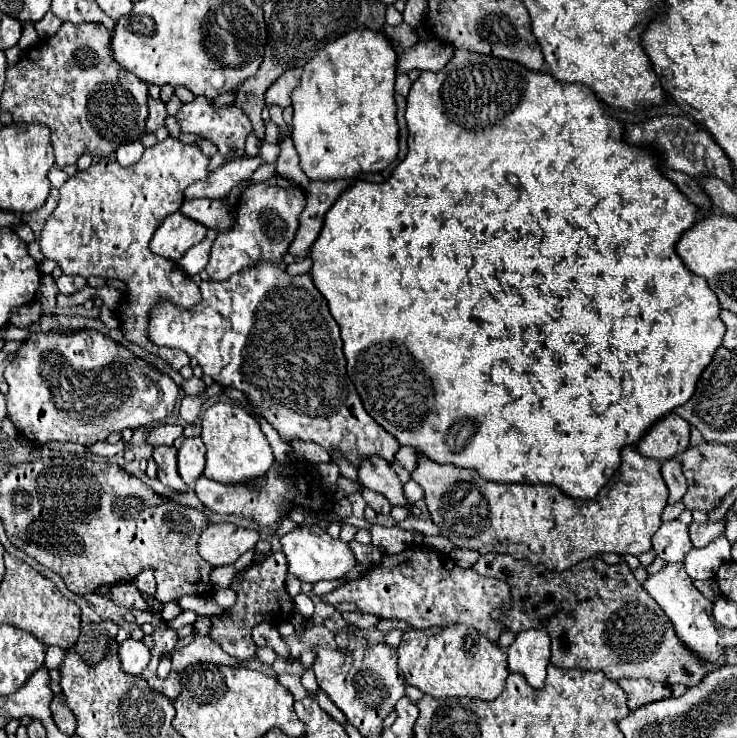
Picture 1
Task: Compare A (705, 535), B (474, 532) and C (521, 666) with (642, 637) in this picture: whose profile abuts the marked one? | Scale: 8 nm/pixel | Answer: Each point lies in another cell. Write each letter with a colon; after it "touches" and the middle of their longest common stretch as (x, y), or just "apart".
A: apart
B: touches (539, 563)
C: touches (548, 637)

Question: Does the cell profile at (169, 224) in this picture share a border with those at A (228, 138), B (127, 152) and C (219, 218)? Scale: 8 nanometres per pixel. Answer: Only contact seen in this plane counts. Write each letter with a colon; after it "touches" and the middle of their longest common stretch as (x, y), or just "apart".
A: apart
B: apart
C: touches (192, 219)

